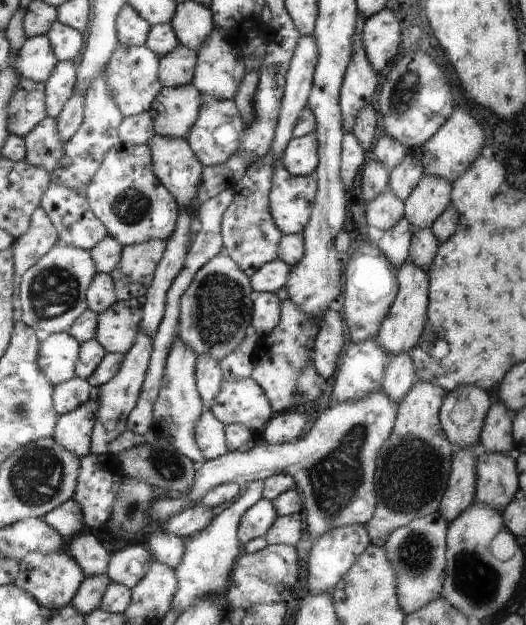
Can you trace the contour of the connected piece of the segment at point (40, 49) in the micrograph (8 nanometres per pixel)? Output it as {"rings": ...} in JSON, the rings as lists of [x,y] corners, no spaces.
{"rings":[[[43,34],[26,41],[16,58],[16,70],[20,80],[44,84],[52,78],[60,61],[50,37]]]}

